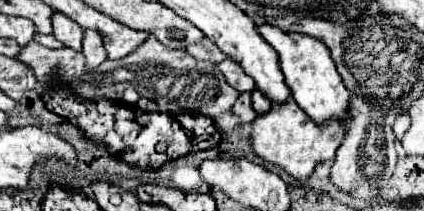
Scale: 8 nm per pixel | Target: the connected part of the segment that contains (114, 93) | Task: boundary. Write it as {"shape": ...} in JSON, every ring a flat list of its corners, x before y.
{"shape":[[148,35,148,39,144,41,144,45,140,45,140,49,136,49,136,53,130,53,128,57,124,57,124,59,120,59,120,61,110,61,110,59,106,59,106,61,104,61,102,65,98,65,96,69,88,69,88,67,86,67,84,55,82,55,80,51,72,51,72,49,46,49,46,47,38,45,36,41,30,41,26,47,20,49,18,61,24,61,24,65,28,65,28,67,32,69,34,77,36,77,40,83,44,83,46,89,48,89,48,81,50,81,50,75,52,75,52,73,56,73,56,75,60,77,60,81,62,81,64,85,68,85,68,89,70,89,72,93,76,93,78,97,82,97,82,99,102,99,102,97,106,97,106,99,112,99,112,101,114,101,116,97,122,95,124,89,132,87,132,89,136,89,142,97,154,101,154,103,160,107,162,113,172,113,172,115,176,115,176,113,190,113,190,115,204,115,204,117,212,117,212,119,214,119,214,117,218,117,218,115,230,111,232,105,234,105,234,101,236,101,238,95,240,95,236,89,232,89,232,87,224,81,224,77,220,77,220,71,216,69,216,63,212,63,212,61,198,61,198,59,190,57,190,55,186,53,186,49,166,47,166,45,162,45,162,43,160,43,156,37,152,37,152,35]]}

